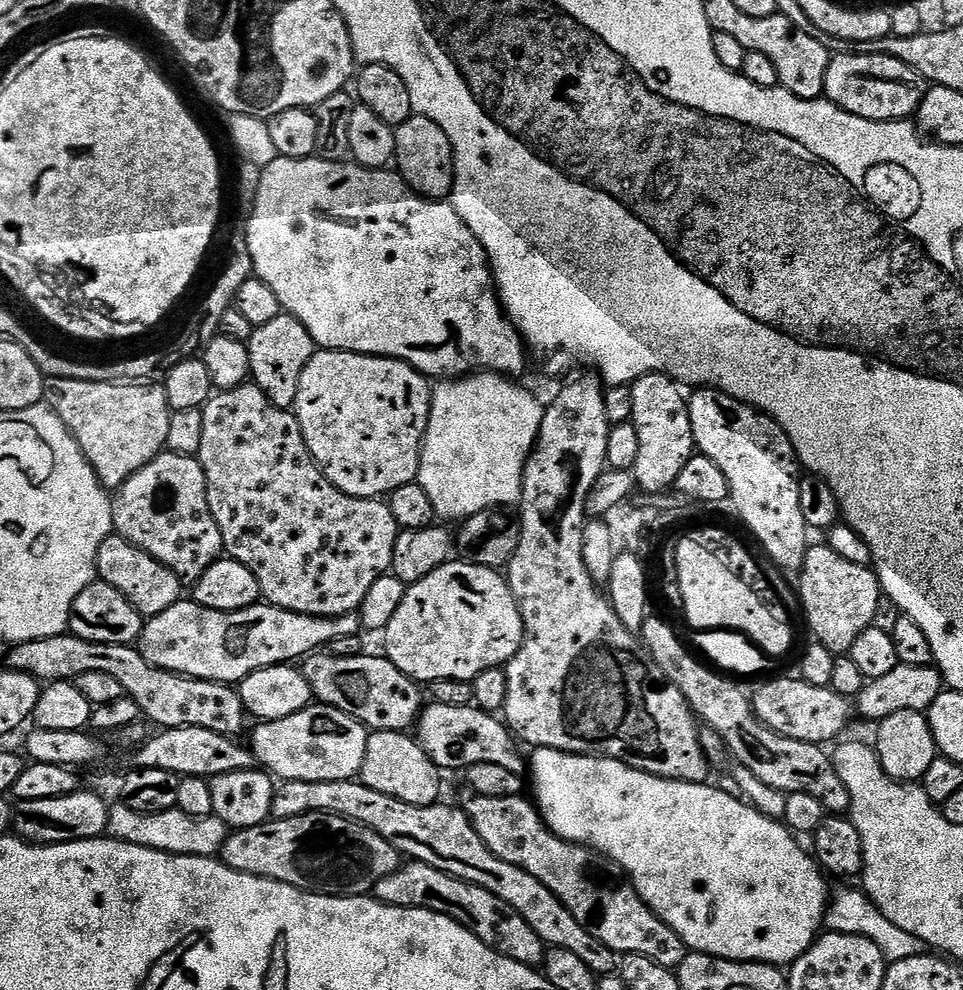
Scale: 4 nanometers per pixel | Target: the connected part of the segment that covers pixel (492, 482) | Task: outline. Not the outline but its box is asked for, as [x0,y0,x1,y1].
[418,370,545,522]

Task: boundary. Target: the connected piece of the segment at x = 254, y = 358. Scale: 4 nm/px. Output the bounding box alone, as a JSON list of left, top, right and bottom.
[247,314,318,409]

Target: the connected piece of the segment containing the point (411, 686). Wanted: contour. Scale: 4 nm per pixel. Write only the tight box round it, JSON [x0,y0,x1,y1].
[302,654,426,733]

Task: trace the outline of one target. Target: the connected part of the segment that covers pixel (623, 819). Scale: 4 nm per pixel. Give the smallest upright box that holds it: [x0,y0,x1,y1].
[530,748,830,966]

